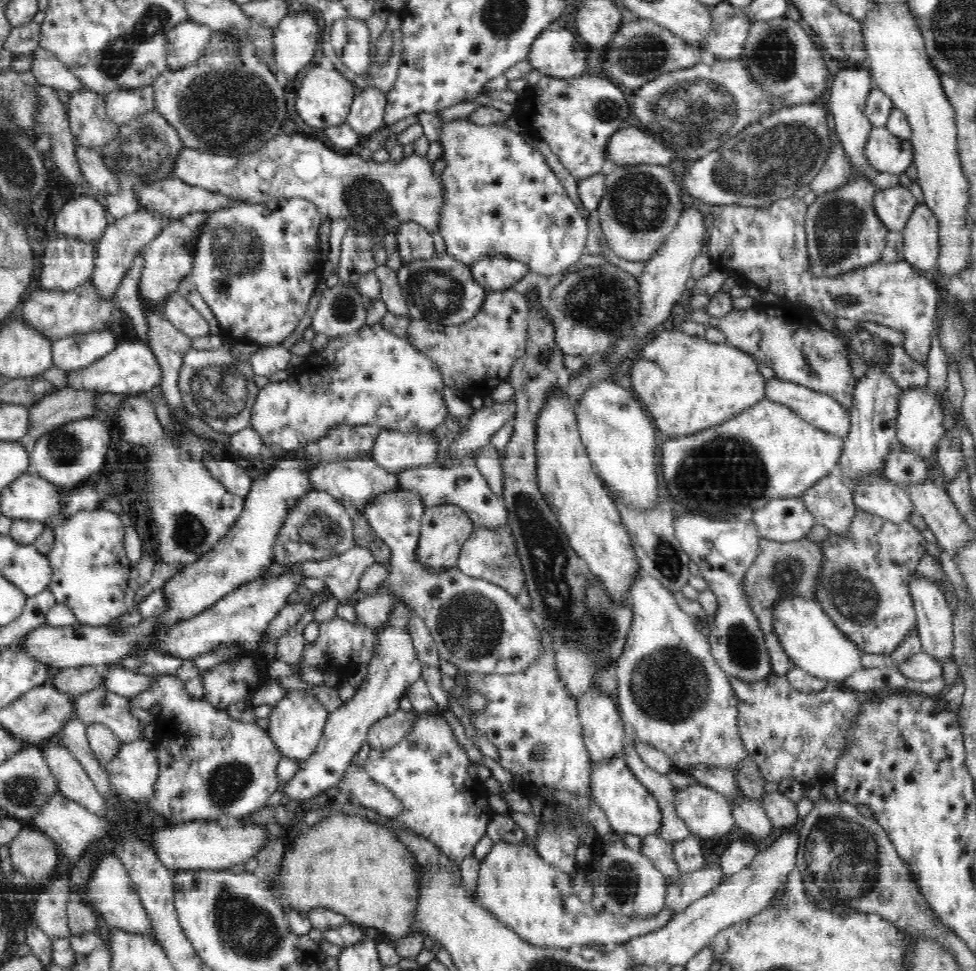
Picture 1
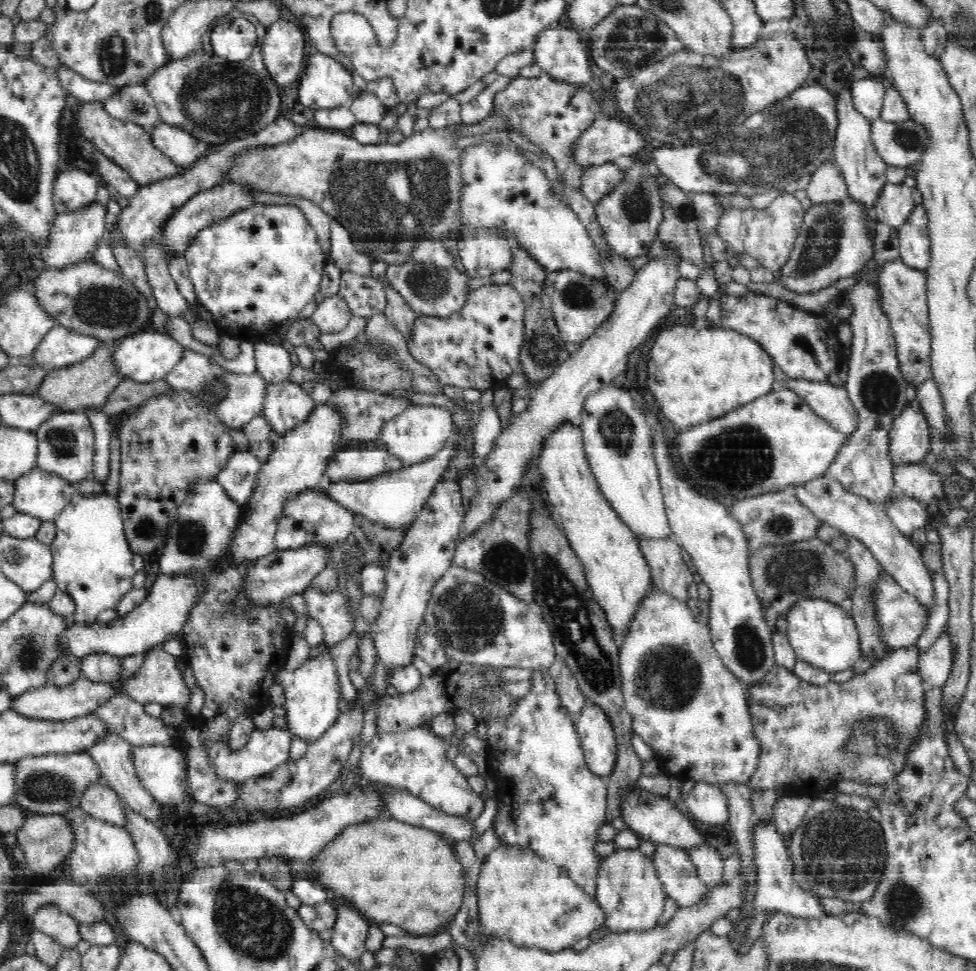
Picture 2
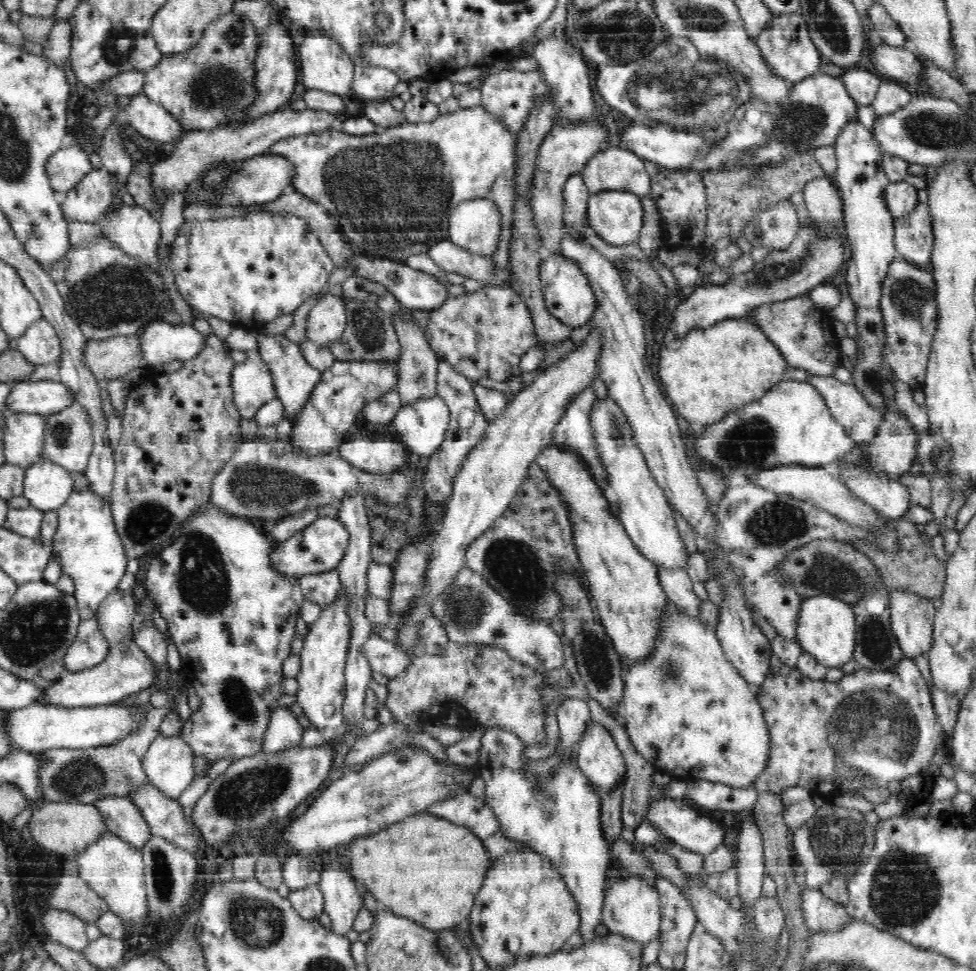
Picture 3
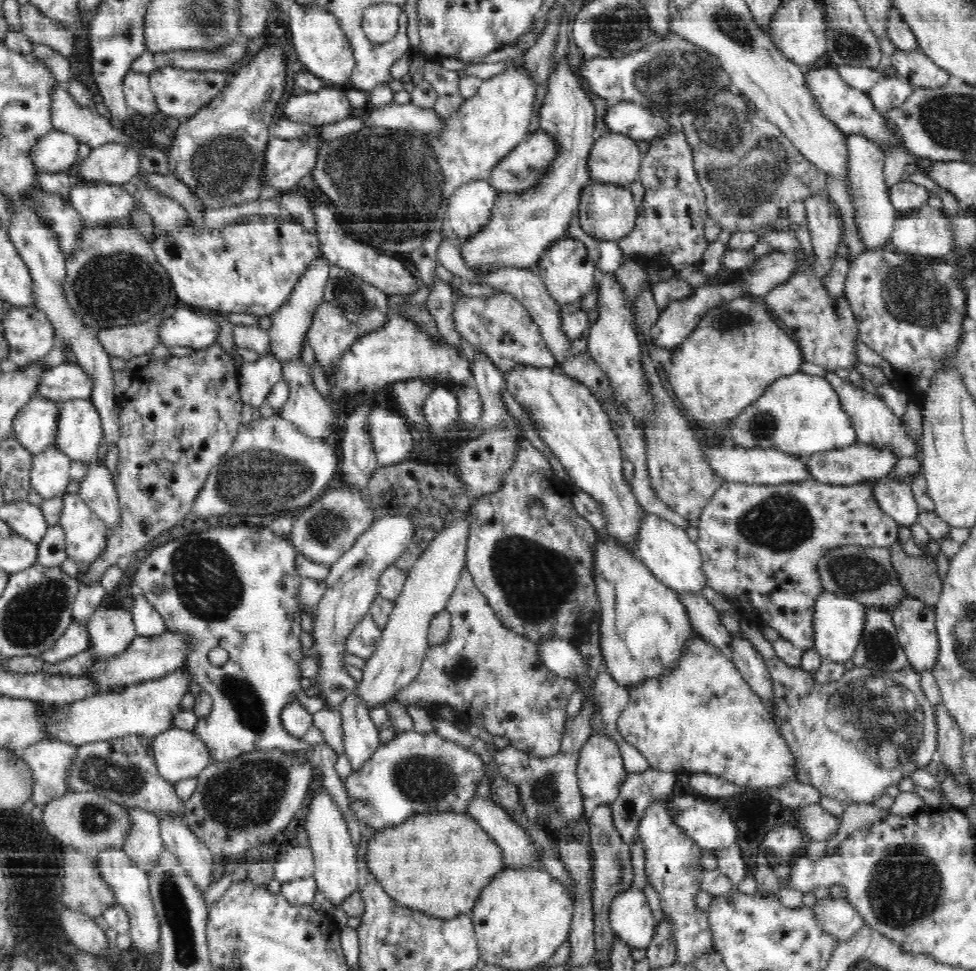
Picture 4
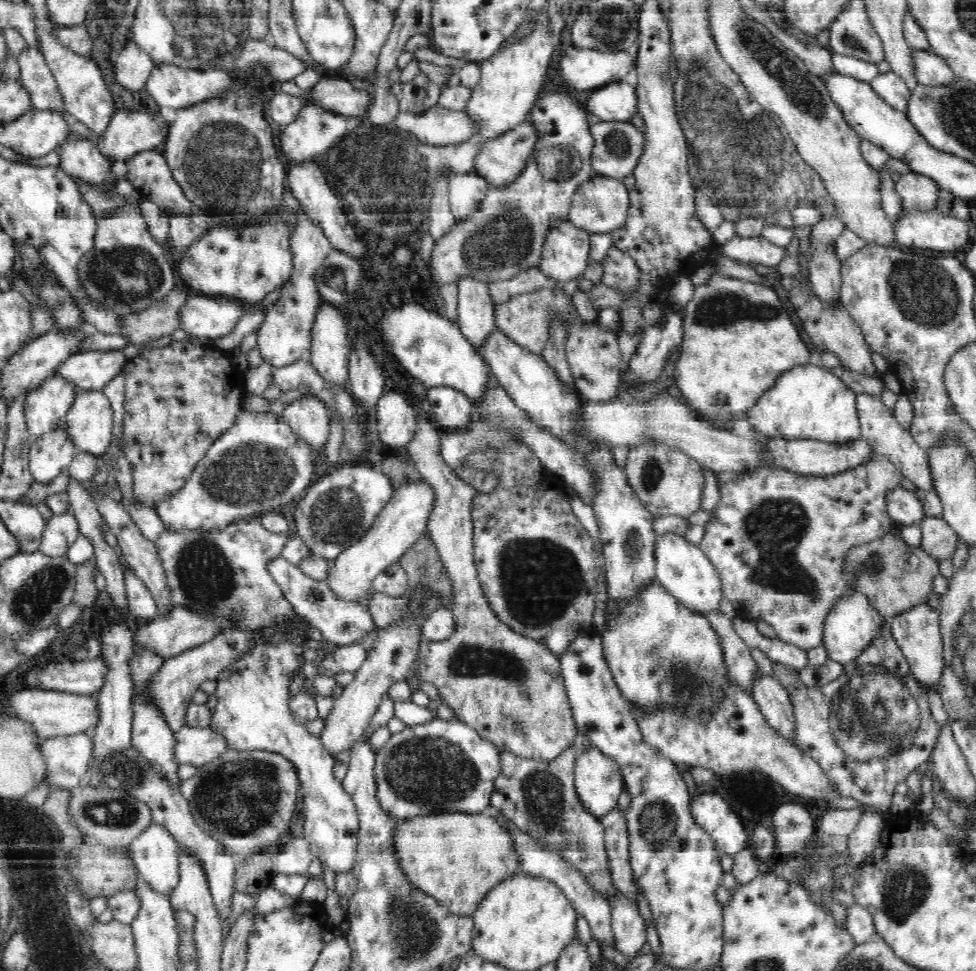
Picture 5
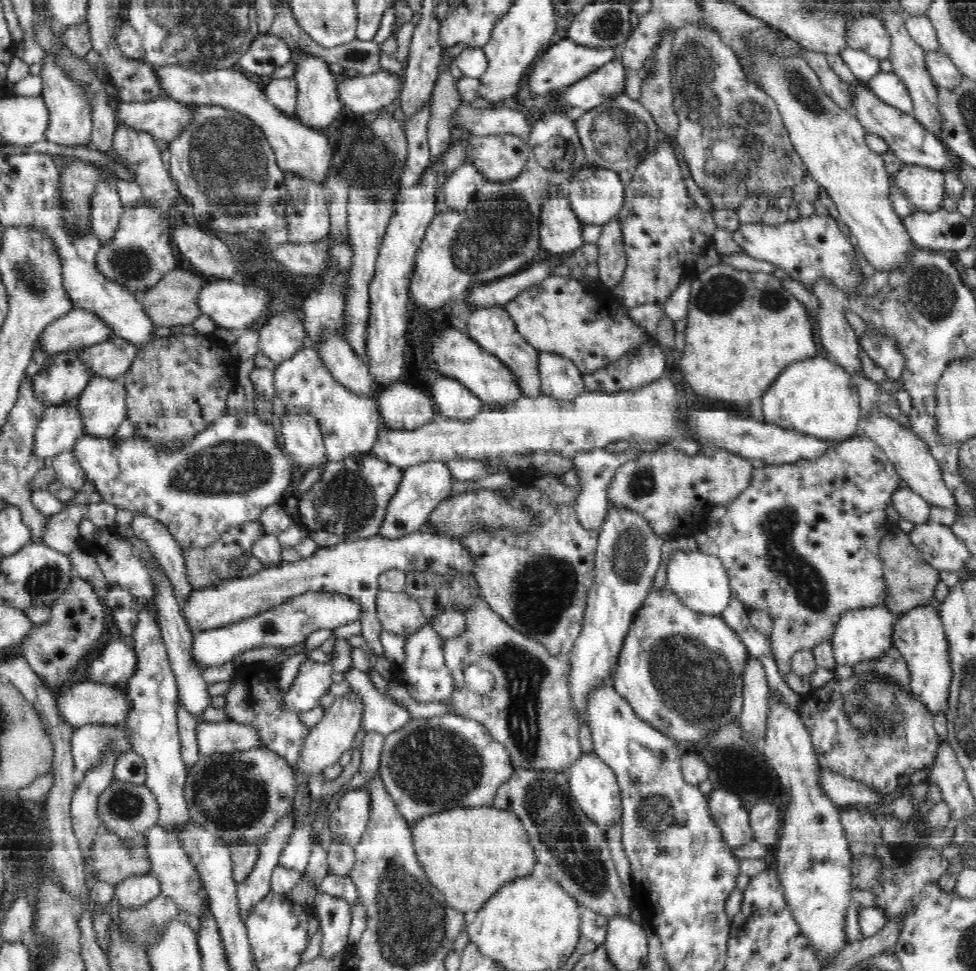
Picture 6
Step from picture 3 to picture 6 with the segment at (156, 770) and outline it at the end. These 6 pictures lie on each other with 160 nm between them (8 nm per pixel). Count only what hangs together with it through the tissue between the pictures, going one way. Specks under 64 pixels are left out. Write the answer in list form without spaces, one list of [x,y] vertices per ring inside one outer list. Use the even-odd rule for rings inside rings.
[[[230,720],[200,722],[195,727],[195,742],[204,757],[262,747],[262,739],[254,727]]]

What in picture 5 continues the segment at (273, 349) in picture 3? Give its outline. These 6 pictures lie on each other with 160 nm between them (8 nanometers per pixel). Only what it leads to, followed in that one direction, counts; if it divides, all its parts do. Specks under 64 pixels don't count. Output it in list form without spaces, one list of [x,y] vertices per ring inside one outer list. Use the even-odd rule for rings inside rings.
[[[304,395],[285,406],[282,419],[298,438],[323,450],[328,440],[331,413],[315,396]]]

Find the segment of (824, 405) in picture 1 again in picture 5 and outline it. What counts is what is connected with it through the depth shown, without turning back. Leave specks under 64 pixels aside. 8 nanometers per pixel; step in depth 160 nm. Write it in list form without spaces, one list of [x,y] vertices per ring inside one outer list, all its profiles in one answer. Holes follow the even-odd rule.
[[[856,393],[855,404],[858,409],[861,438],[869,442],[869,445],[873,447],[873,452],[889,458],[890,462],[893,462],[902,471],[903,476],[906,476],[920,490],[934,491],[930,469],[927,468],[927,451],[918,446],[909,429],[905,429],[897,421],[893,411],[890,411],[880,398],[866,393]]]

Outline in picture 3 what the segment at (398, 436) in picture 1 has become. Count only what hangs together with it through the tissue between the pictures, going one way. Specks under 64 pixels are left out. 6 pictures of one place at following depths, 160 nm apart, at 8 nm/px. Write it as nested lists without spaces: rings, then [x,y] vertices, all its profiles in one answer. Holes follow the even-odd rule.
[[[440,396],[400,407],[392,424],[414,460],[426,461],[437,452],[449,427],[449,408]]]

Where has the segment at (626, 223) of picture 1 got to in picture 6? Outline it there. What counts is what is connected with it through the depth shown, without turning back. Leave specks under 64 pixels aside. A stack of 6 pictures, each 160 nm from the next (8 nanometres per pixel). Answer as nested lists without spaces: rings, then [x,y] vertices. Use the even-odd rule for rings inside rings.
[[[596,166],[578,170],[572,176],[572,180],[561,187],[561,194],[570,201],[572,211],[583,226],[602,226],[616,220],[625,202],[624,182],[620,179],[619,173]]]

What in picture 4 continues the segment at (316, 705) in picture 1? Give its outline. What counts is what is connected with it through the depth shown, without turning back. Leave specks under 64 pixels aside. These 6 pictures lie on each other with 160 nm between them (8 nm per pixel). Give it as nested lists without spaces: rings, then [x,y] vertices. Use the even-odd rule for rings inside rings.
[[[384,515],[378,522],[372,523],[367,532],[346,550],[336,564],[329,566],[330,572],[325,582],[327,590],[316,609],[316,626],[314,626],[314,644],[318,656],[322,658],[318,688],[322,696],[328,700],[328,708],[338,708],[356,688],[352,676],[344,670],[344,638],[352,634],[352,630],[360,624],[362,617],[369,612],[374,600],[379,595],[380,575],[388,566],[394,565],[403,556],[407,547],[413,542],[417,532],[413,518],[408,515]]]

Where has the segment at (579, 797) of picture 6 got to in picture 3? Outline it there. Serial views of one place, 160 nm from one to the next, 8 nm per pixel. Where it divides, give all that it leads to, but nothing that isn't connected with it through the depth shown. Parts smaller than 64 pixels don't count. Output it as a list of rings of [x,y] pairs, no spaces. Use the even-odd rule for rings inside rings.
[[[590,720],[579,739],[578,768],[590,779],[600,795],[614,790],[625,780],[626,763],[612,735]]]

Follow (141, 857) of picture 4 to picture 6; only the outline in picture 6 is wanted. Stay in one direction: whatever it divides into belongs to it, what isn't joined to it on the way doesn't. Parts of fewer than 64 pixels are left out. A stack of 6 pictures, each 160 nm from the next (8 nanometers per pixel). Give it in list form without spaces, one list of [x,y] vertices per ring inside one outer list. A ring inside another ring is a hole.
[[[156,824],[144,832],[147,836],[147,860],[150,860],[150,874],[159,882],[160,893],[170,897],[180,910],[188,912],[190,916],[197,916],[199,919],[206,908],[207,892],[204,883],[200,879],[198,869],[190,861],[190,857],[180,844],[178,836],[170,834],[160,825]]]

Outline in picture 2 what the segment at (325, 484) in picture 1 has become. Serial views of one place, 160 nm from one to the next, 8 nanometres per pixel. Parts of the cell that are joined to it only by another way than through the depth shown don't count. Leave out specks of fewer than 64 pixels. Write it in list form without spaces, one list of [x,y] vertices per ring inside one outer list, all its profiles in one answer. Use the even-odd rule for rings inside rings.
[[[386,447],[348,448],[335,451],[327,463],[324,478],[338,482],[370,482],[374,478],[398,472],[404,465]]]

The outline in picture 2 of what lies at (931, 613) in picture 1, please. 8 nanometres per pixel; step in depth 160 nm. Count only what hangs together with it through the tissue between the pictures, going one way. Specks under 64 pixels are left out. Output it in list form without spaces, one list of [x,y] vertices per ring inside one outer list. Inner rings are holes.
[[[825,475],[788,489],[793,489],[798,500],[813,511],[821,522],[862,542],[872,552],[882,570],[889,572],[898,585],[926,608],[927,614],[930,614],[931,606],[935,602],[935,592],[930,577],[932,573],[925,568],[921,550],[918,550],[912,541],[899,532],[895,524],[890,521],[885,505],[873,503],[863,496],[848,492],[842,483],[836,479],[829,480]]]

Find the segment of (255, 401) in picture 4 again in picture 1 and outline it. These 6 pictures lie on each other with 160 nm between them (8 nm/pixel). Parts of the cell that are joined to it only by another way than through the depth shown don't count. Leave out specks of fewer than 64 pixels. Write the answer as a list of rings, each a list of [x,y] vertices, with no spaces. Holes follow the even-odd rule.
[[[190,347],[178,373],[178,388],[185,408],[202,418],[215,432],[234,434],[250,426],[252,406],[260,392],[252,380],[255,372],[250,362],[236,362],[229,348],[196,350]]]

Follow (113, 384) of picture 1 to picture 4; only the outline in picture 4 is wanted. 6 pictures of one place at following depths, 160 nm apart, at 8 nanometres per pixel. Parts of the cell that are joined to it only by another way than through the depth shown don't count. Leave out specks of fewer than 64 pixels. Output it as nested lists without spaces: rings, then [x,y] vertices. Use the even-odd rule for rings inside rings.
[[[177,305],[174,314],[160,323],[157,340],[168,346],[204,348],[217,343],[219,332],[214,316]]]

